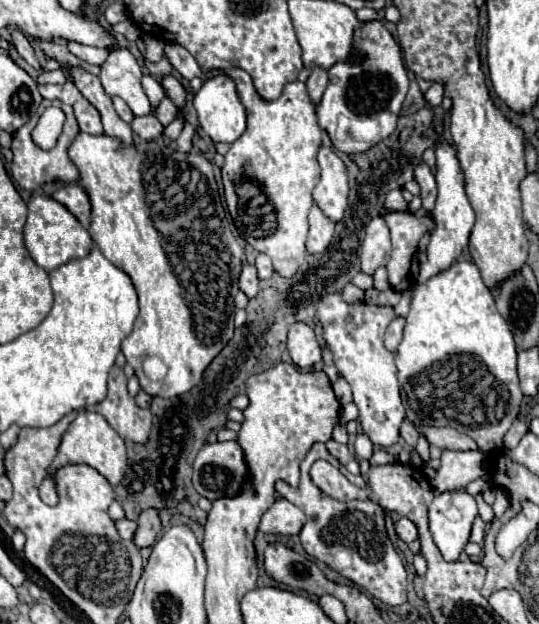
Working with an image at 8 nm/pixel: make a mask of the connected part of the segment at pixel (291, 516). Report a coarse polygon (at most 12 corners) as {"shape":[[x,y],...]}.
{"shape":[[276,499],[260,519],[260,531],[296,535],[306,515]]}

